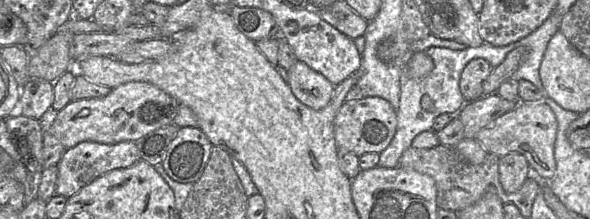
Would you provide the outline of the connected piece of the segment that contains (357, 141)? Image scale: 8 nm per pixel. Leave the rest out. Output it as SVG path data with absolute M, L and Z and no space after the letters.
M363 97L345 101L334 119L334 136L338 149L354 153L358 157L365 153L381 153L390 144L397 127L397 113L391 104L380 97Z

